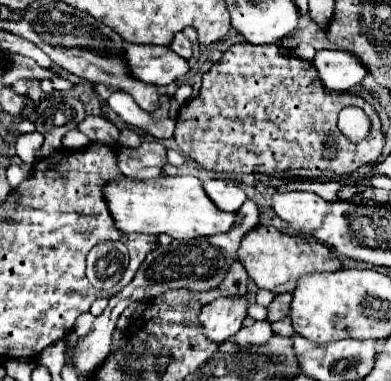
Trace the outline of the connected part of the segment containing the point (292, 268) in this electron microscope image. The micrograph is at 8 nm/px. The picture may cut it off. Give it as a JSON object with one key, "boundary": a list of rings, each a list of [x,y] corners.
{"boundary":[[[258,226],[246,234],[246,238],[240,244],[238,250],[238,260],[246,266],[248,276],[256,282],[258,288],[266,288],[274,294],[282,292],[292,292],[298,284],[298,278],[304,274],[314,274],[314,272],[336,272],[342,270],[342,262],[332,256],[330,248],[312,240],[312,238],[302,238],[302,236],[290,236],[274,226]]]}

